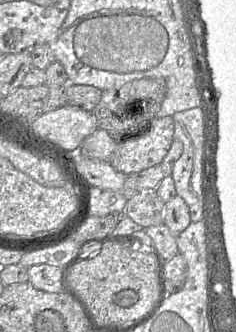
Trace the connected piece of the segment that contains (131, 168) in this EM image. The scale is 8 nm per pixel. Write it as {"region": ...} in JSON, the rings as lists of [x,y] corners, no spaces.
{"region":[[[172,116],[156,117],[151,129],[136,136],[129,134],[117,141],[109,163],[117,171],[128,175],[140,172],[162,162],[174,138]]]}

